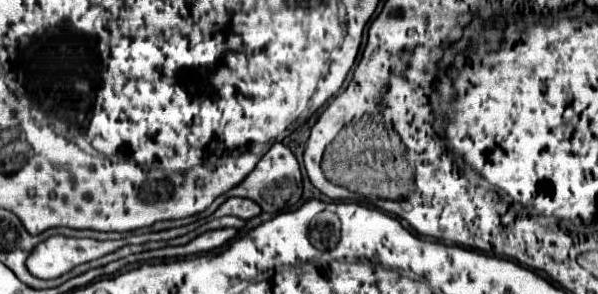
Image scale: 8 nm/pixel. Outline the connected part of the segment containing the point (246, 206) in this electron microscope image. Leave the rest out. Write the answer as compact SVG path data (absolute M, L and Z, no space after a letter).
M230 197L216 213L214 217L224 217L224 215L234 215L240 219L252 219L260 215L260 207L252 199L242 199L242 197Z

